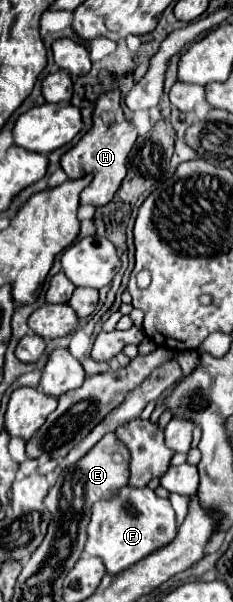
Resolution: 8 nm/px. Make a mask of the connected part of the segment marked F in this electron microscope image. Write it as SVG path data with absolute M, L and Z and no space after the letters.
M126 485L110 499L102 499L92 507L92 519L88 523L88 541L84 551L92 557L100 557L106 571L116 575L140 559L148 557L156 549L168 545L178 531L176 515L168 499L158 497L152 489L136 489Z

